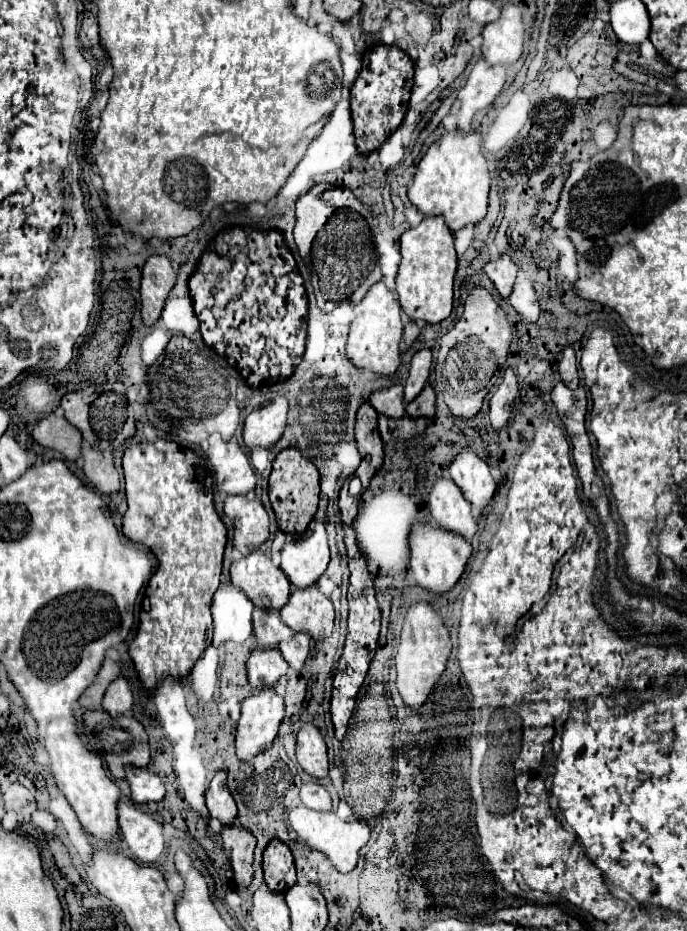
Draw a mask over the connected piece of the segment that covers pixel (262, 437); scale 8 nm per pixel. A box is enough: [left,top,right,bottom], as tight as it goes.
[243,397,287,449]

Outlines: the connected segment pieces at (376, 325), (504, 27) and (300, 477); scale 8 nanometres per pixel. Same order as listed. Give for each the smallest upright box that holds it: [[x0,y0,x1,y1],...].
[[347,281,403,375],[483,3,525,65],[269,447,319,535]]

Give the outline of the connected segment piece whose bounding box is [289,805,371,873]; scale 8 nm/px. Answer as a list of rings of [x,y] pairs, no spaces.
[[[299,805],[295,809],[289,811],[289,825],[297,831],[297,835],[311,847],[321,851],[333,865],[337,871],[341,873],[349,873],[355,865],[357,865],[357,857],[359,857],[359,849],[369,841],[371,831],[367,827],[367,823],[359,823],[359,821],[343,821],[339,819],[333,811],[311,811],[305,805]]]

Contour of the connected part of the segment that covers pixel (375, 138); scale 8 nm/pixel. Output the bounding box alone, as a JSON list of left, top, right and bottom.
[351,45,413,153]

